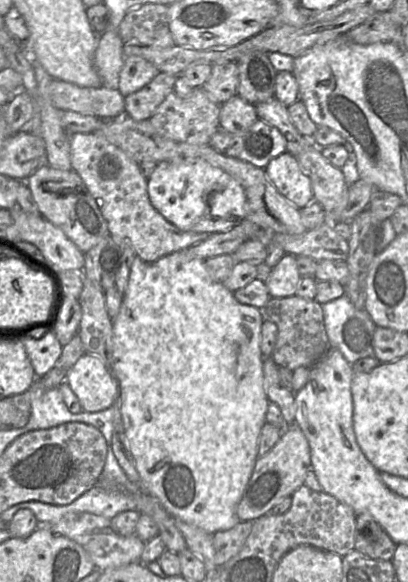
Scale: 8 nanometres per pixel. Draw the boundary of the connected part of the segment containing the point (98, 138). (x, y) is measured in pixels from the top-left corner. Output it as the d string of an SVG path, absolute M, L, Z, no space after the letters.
M100 132L73 133L70 153L72 169L95 199L107 222L109 234L120 249L121 242L129 242L138 257L145 262L154 262L173 252L187 249L210 235L181 231L167 221L150 202L147 179L140 172L139 164Z

